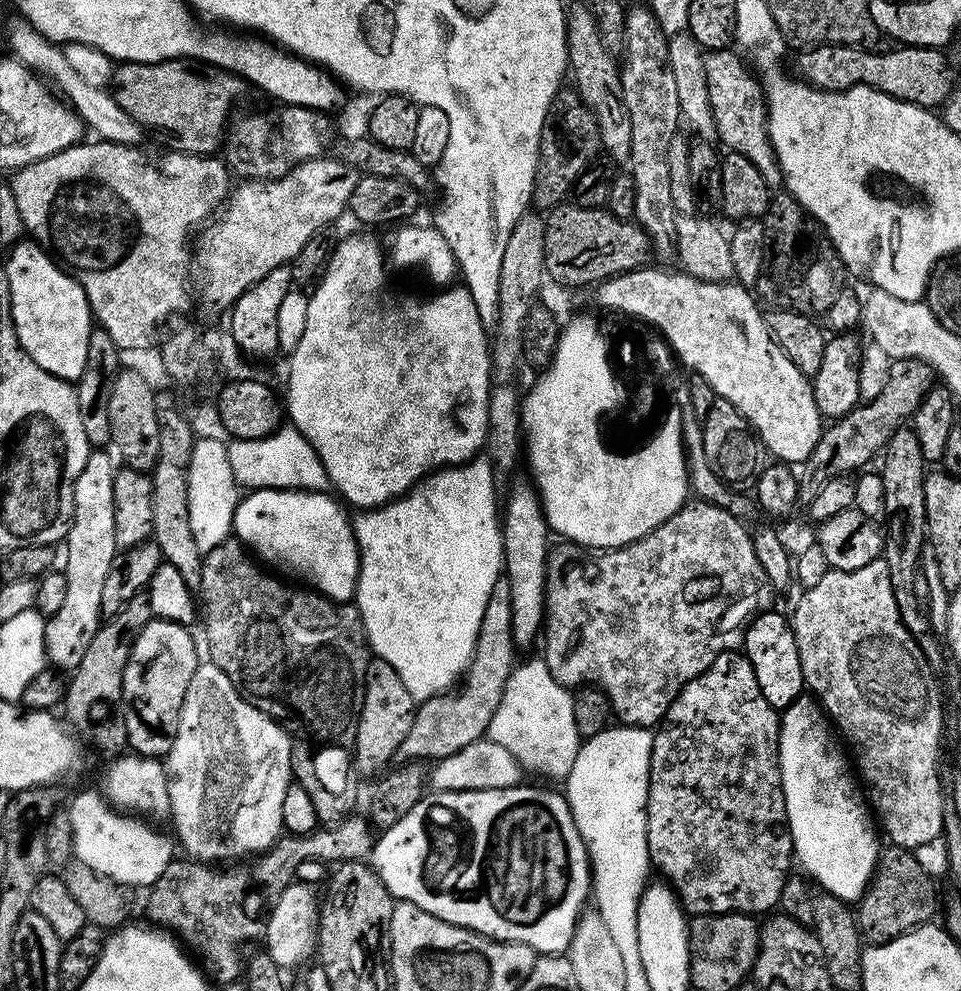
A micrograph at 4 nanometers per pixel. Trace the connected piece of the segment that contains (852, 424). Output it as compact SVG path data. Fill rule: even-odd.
M912 356L904 360L893 359L882 392L873 400L857 404L852 411L829 423L832 425L829 428L827 425L821 431L819 442L798 468L800 500L812 500L818 490L822 490L826 482L830 482L830 478L847 476L871 465L868 463L875 458L876 452L880 454L885 451L894 432L905 423L906 418L911 417L924 400L924 395L934 386L932 375L934 376L932 365L924 360L915 360Z

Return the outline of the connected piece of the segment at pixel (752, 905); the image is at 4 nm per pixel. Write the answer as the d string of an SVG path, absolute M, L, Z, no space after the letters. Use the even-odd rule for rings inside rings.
M729 650L718 654L718 658L714 658L714 662L702 674L698 674L698 678L694 678L679 694L674 698L674 702L668 708L668 713L664 715L664 719L660 721L655 729L652 737L652 753L650 754L650 770L648 771L648 854L651 863L661 872L663 879L669 888L676 894L676 899L680 901L680 907L685 913L695 914L697 916L706 916L718 912L746 912L749 914L768 914L773 911L780 903L780 895L782 894L782 886L788 881L790 869L788 867L794 864L792 851L792 835L788 829L788 815L786 814L786 798L784 797L784 783L780 777L780 718L781 713L777 709L770 706L770 702L766 702L766 698L762 694L762 690L758 686L758 678L754 678L754 666L750 666L747 656L740 650Z

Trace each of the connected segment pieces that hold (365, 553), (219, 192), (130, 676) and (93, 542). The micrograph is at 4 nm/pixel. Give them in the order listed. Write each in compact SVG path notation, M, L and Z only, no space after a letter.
M473 458L463 464L445 466L427 476L411 488L400 499L384 504L380 508L364 510L360 517L352 520L352 530L356 533L356 545L360 548L360 573L356 583L354 603L364 623L364 635L368 638L368 647L379 659L390 662L394 670L398 670L398 678L406 682L406 690L410 690L413 701L423 702L431 696L447 692L463 677L472 662L472 651L476 648L478 626L482 622L482 614L486 610L486 602L490 598L490 590L494 590L494 582L502 578L504 570L504 540L500 537L501 523L498 517L498 485L492 474L492 466L484 458Z
M97 139L96 144L84 143L77 142L64 152L50 154L46 158L35 160L33 164L28 164L25 168L15 169L13 176L16 177L11 177L10 180L14 202L18 202L18 214L20 221L24 223L24 232L39 244L69 276L73 276L82 285L88 305L92 308L95 323L107 330L110 338L114 338L117 349L144 348L155 338L156 327L163 322L164 316L170 315L171 312L180 312L188 304L190 284L190 240L188 244L188 235L191 234L192 228L198 227L197 229L199 229L225 203L230 192L230 183L228 184L230 169L223 159L216 160L215 155L187 156L185 152L165 151L163 168L162 165L155 164L140 146L111 144L109 140L102 139Z
M153 618L132 644L122 674L120 703L128 748L135 755L164 758L172 748L172 738L180 721L180 707L186 698L186 686L190 686L198 663L196 640L188 631L185 625Z
M108 450L89 451L86 466L82 466L82 474L74 482L74 506L72 507L72 523L68 525L68 534L62 547L62 571L66 578L66 598L62 606L44 622L44 654L49 665L57 669L75 670L78 662L82 662L82 654L86 654L86 646L90 646L90 638L94 638L100 629L102 617L102 582L106 582L106 574L110 574L112 560L118 555L114 538L114 478L118 471L112 465L112 456Z

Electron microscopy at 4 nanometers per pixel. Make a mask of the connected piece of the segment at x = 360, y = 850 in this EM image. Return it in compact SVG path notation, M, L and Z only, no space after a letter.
M357 814L345 815L335 826L320 826L308 836L281 835L280 839L267 852L257 855L252 868L252 876L256 879L256 888L264 896L275 898L282 889L293 883L294 870L307 860L332 860L331 862L363 861L371 857L374 843L374 831Z

